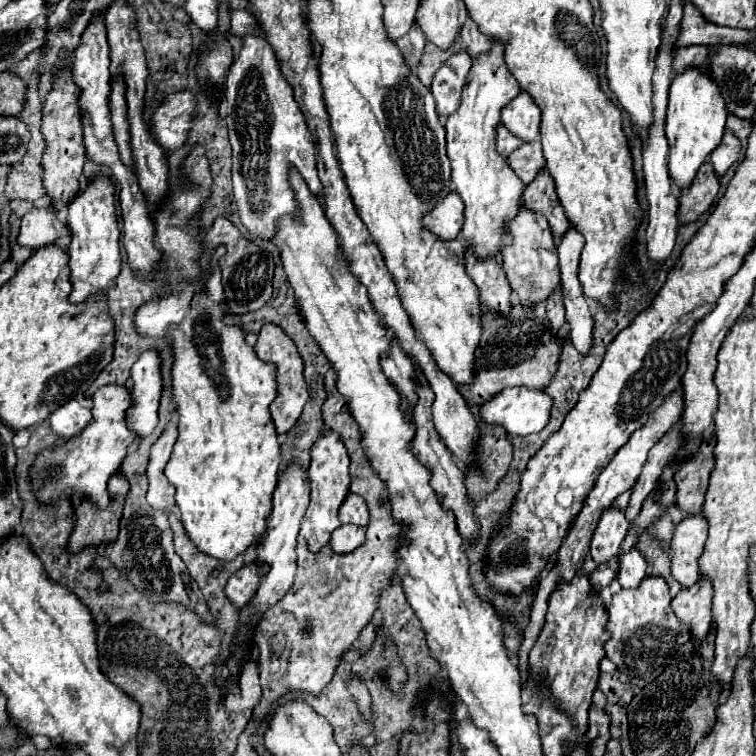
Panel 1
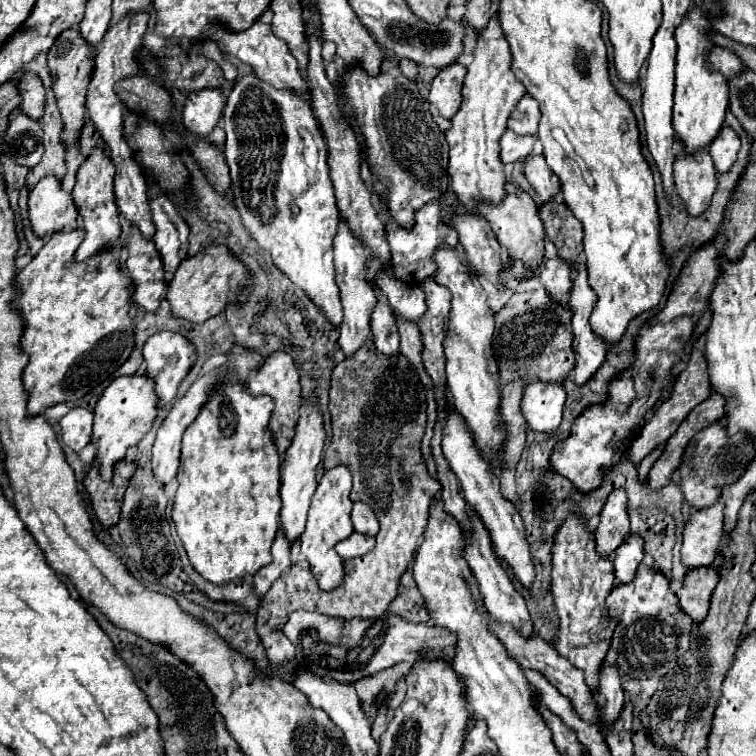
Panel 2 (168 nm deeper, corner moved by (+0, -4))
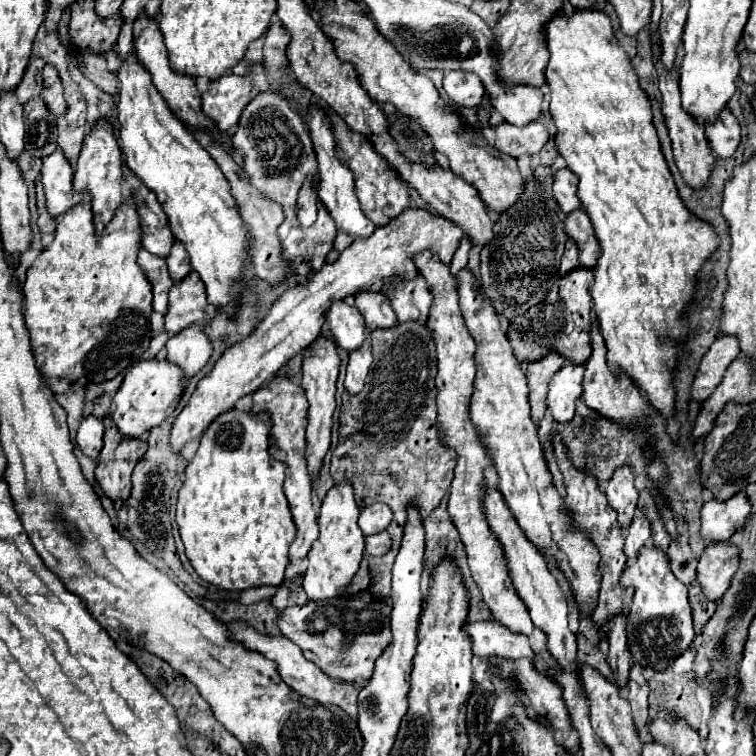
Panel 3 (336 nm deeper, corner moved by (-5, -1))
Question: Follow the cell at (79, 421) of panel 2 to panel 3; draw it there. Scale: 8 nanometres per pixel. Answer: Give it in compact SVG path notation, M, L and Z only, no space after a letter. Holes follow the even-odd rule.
M88 415L80 423L80 429L76 433L76 445L84 455L98 459L102 449L102 435L104 435L104 423L98 417Z

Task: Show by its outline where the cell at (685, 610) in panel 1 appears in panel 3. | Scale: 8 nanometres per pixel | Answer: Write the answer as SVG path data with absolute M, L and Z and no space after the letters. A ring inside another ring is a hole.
M710 543L698 559L696 581L710 601L718 601L738 569L738 549L730 543Z

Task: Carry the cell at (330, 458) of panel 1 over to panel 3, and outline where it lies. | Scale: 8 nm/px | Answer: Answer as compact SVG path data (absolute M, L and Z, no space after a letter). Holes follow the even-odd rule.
M348 481L334 485L322 499L322 509L318 515L320 535L308 553L308 569L304 575L304 591L312 601L324 601L340 595L358 571L364 555L364 533L356 523L358 515L360 509L354 501L354 487Z

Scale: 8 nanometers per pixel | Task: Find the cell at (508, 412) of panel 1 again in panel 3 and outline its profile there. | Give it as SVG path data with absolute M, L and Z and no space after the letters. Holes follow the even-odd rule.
M566 363L554 373L548 383L546 405L558 423L566 423L574 417L574 403L582 397L582 377L584 365Z

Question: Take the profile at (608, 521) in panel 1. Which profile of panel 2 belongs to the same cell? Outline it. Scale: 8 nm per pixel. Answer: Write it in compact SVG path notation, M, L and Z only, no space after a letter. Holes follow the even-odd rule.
M613 490L599 514L599 526L595 530L597 552L609 556L625 540L629 532L627 494L625 490Z

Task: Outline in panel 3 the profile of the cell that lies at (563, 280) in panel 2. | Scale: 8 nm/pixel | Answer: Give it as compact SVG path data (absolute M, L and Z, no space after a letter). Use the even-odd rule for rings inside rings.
M568 239L566 243L566 251L562 255L562 263L560 263L560 275L566 275L570 273L570 269L576 269L580 263L578 263L578 247L574 245L572 239Z

